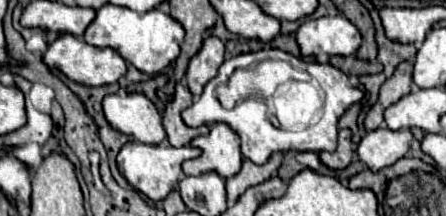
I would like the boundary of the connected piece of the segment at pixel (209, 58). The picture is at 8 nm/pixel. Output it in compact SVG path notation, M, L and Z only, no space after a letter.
M208 37L202 45L202 49L190 59L188 71L186 71L186 83L194 97L198 97L204 89L204 85L216 77L218 67L224 63L224 43L218 37Z

